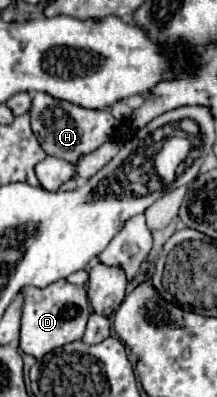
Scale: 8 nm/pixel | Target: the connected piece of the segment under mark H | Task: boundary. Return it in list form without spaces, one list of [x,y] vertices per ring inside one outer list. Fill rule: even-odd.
[[[37,92],[31,106],[31,128],[49,156],[77,164],[81,156],[91,154],[101,144],[115,138],[119,134],[121,122],[115,120],[109,110],[87,110],[65,100],[55,100],[45,92]]]

